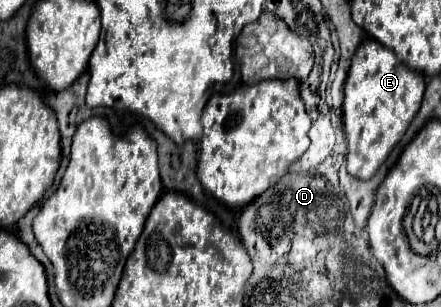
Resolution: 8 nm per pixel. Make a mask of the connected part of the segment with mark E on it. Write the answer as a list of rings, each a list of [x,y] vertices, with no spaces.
[[[367,38],[359,44],[351,58],[349,76],[345,82],[343,100],[343,128],[347,136],[347,170],[359,180],[371,178],[387,160],[389,152],[407,132],[417,114],[425,94],[425,74],[403,66],[393,52],[379,46],[377,40]]]

